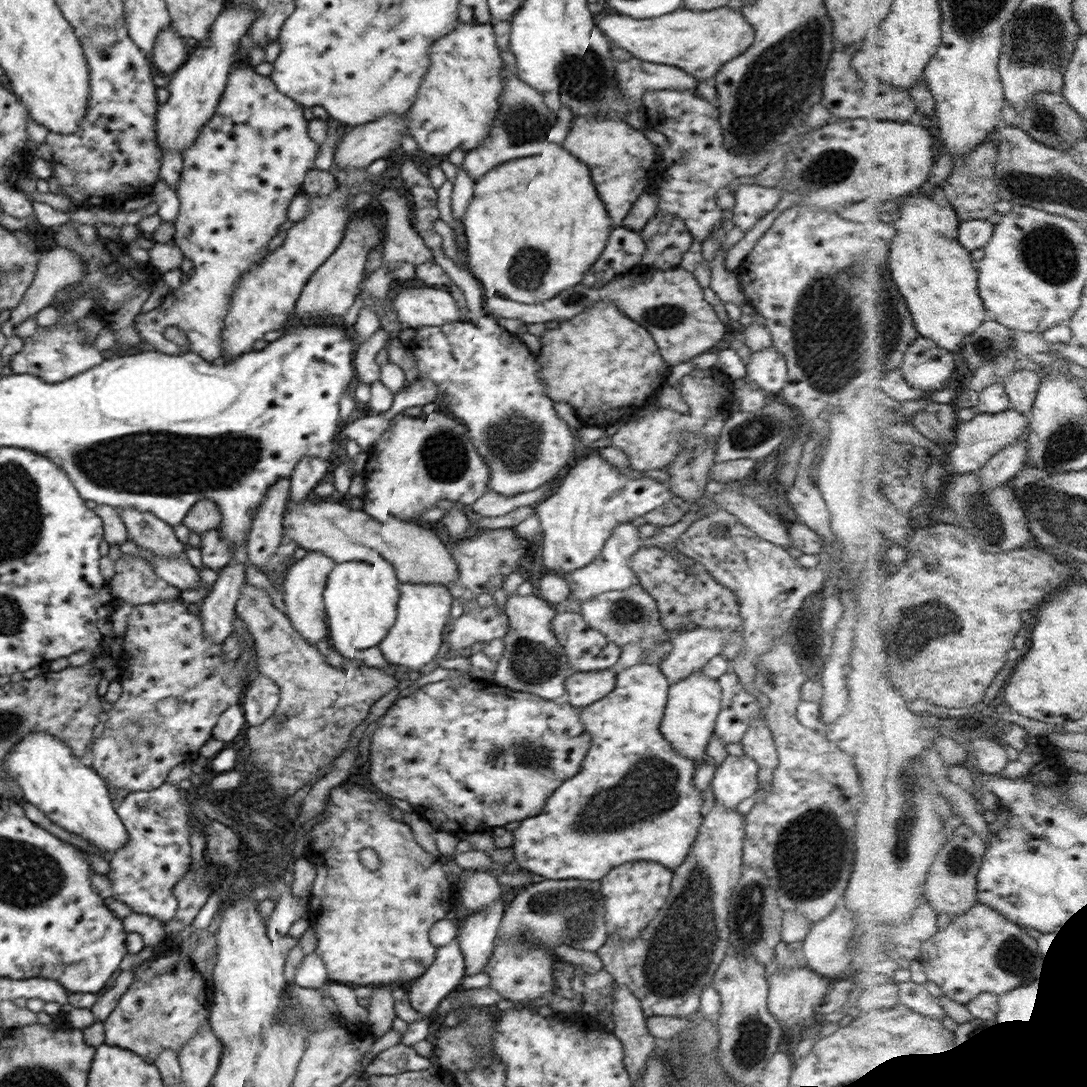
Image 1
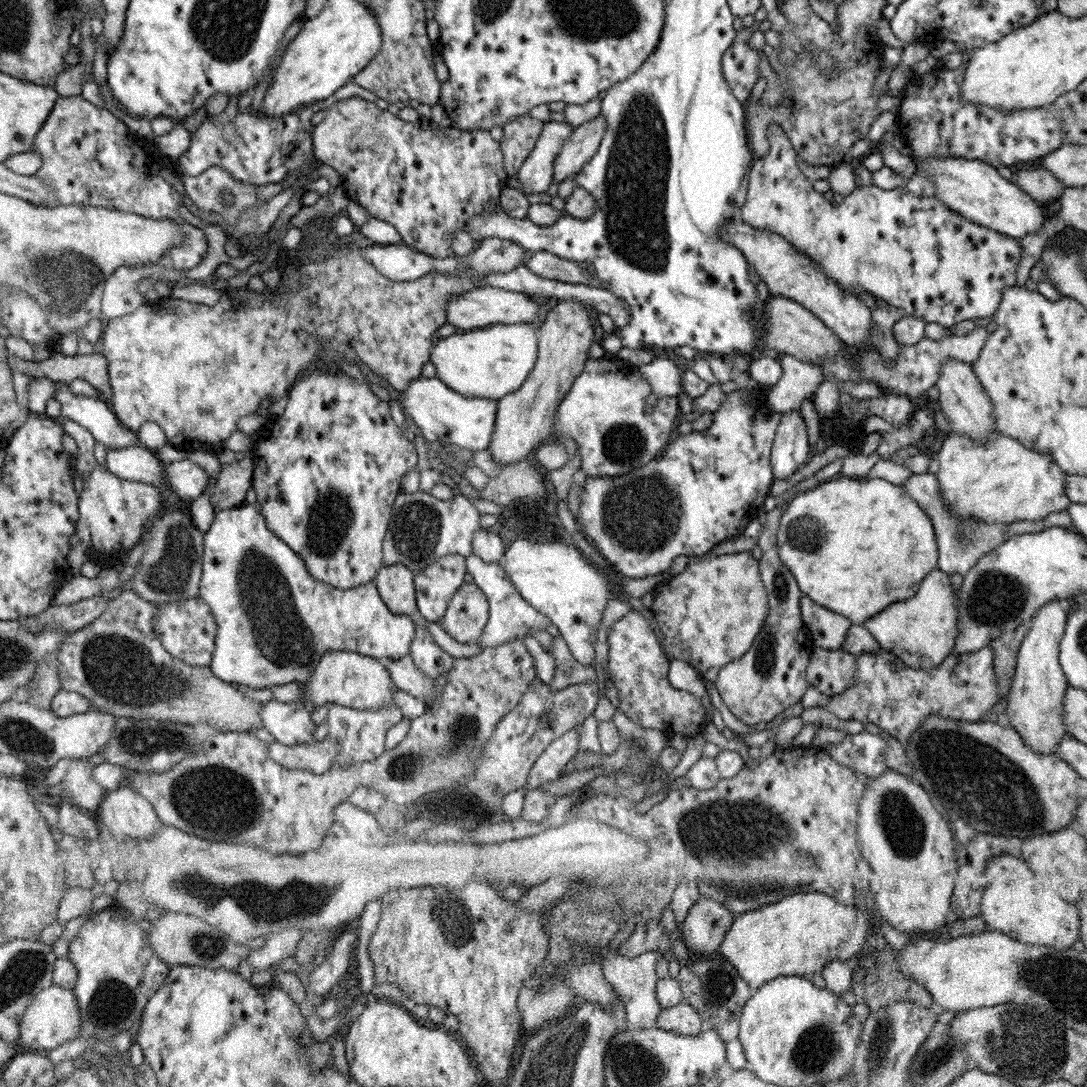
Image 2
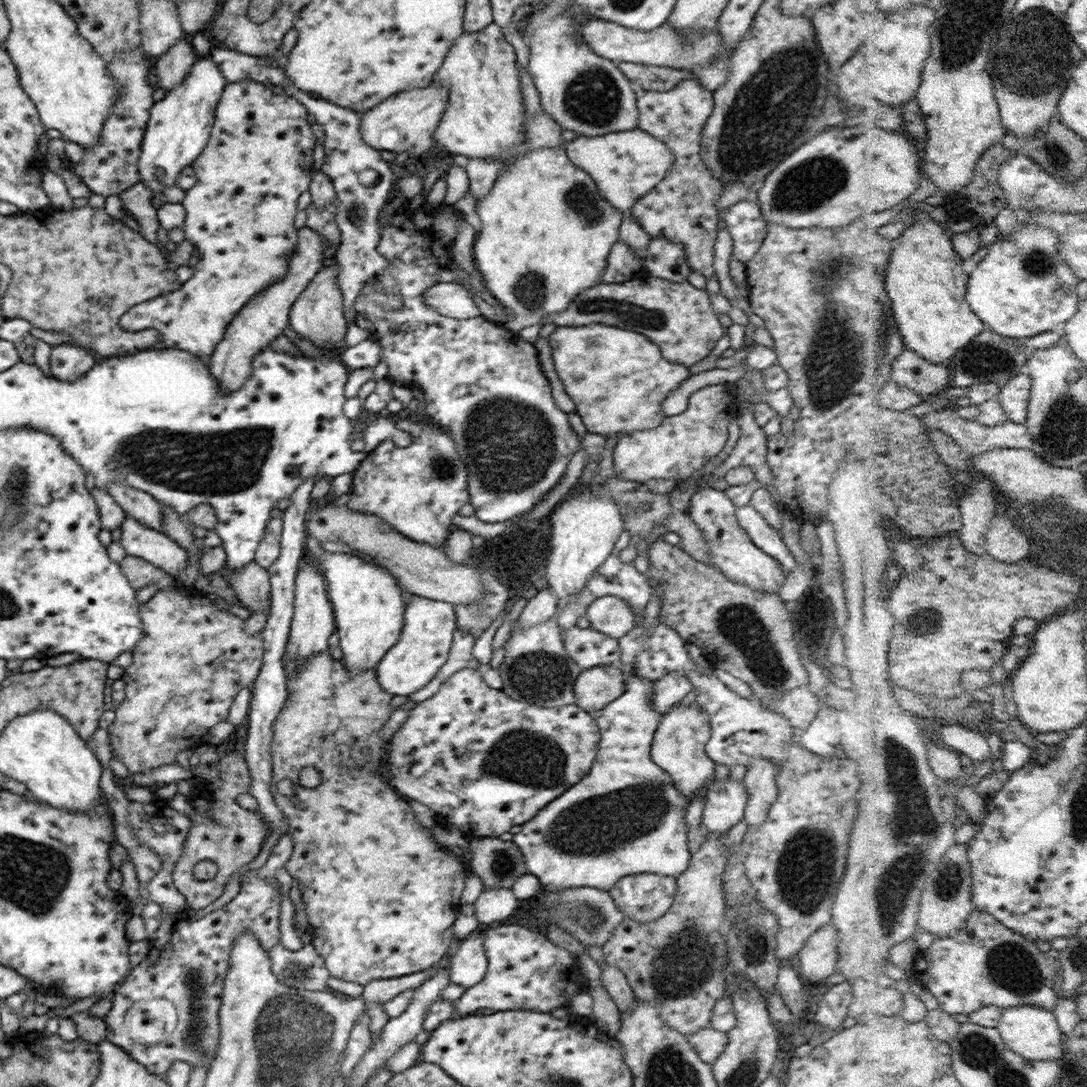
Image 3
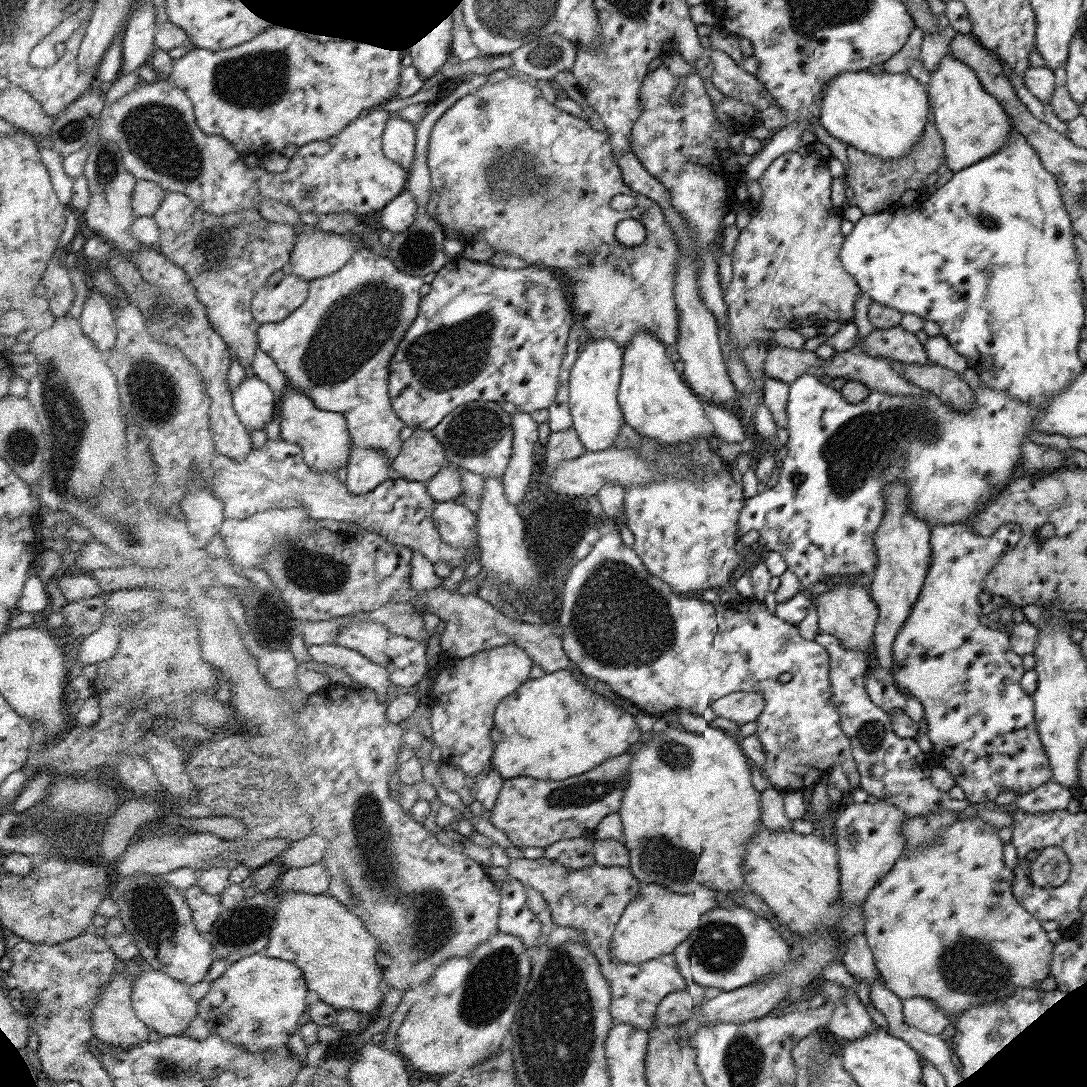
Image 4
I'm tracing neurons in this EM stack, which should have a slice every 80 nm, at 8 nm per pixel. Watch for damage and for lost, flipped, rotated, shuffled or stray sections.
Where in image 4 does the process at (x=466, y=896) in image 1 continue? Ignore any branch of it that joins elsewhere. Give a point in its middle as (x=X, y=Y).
(x=398, y=214)

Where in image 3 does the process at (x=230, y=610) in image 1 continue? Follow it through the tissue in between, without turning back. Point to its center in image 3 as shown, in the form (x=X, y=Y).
(x=158, y=420)

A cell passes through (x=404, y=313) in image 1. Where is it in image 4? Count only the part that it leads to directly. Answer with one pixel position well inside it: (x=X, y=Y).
(x=742, y=707)

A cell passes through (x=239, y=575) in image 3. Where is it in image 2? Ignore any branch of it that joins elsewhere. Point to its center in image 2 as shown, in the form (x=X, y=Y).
(x=194, y=369)

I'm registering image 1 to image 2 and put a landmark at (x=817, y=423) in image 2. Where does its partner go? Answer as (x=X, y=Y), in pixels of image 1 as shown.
(x=415, y=279)

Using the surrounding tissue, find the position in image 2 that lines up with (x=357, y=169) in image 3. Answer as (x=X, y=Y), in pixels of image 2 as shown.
(x=922, y=365)

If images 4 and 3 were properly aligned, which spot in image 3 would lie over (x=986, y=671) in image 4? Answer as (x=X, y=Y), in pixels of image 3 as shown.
(x=225, y=210)

